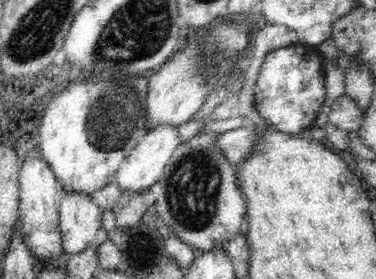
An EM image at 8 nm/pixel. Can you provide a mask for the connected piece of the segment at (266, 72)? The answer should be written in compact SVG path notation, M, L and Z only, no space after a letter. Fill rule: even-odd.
M303 43L269 52L261 65L254 86L259 115L268 120L277 131L290 135L299 135L310 129L325 100L323 62L317 48Z

